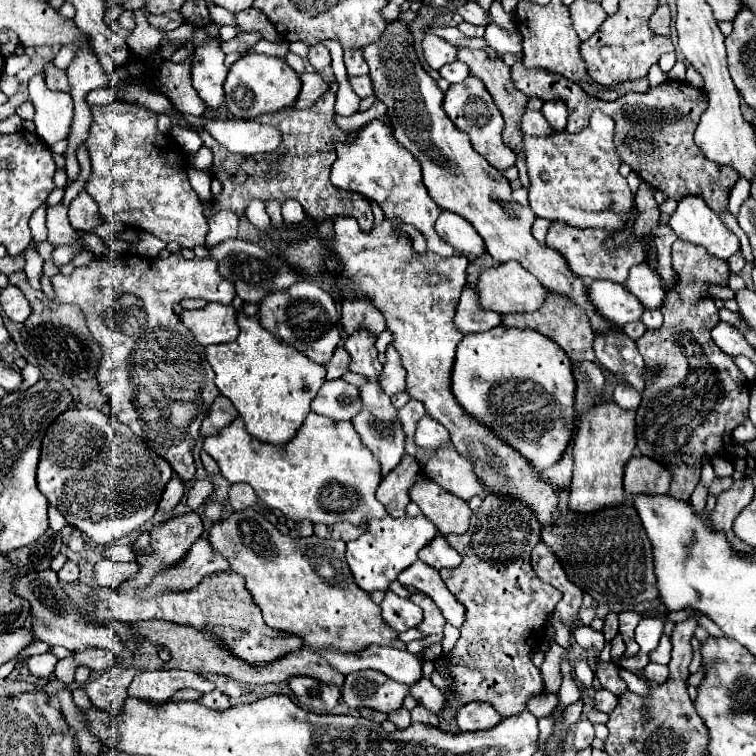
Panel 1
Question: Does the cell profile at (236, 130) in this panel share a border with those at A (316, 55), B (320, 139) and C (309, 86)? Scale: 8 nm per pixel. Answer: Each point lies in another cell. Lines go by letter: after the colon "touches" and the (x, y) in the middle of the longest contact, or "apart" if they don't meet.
A: apart
B: touches (279, 132)
C: apart

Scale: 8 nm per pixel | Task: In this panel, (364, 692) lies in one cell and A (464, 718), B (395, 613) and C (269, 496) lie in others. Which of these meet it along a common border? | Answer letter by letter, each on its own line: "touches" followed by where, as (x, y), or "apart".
A: apart
B: apart
C: apart

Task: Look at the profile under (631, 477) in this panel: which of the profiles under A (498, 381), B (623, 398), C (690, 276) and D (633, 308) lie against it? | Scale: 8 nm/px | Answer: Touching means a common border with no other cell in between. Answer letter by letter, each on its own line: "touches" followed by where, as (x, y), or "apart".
A: apart
B: apart
C: touches (663, 466)
D: apart

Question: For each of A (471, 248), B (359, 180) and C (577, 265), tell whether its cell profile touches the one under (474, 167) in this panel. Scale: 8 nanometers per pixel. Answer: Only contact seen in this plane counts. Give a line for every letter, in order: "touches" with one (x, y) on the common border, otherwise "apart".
A: touches (471, 226)
B: touches (418, 163)
C: touches (564, 259)

